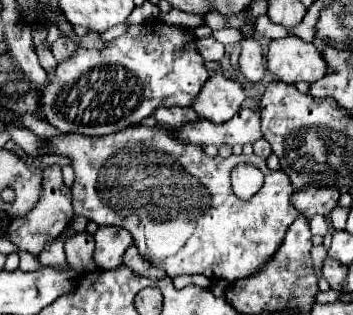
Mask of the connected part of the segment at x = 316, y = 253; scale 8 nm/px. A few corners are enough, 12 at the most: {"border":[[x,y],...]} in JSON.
{"border":[[313,246],[310,253],[315,274],[320,278],[327,248]]}

